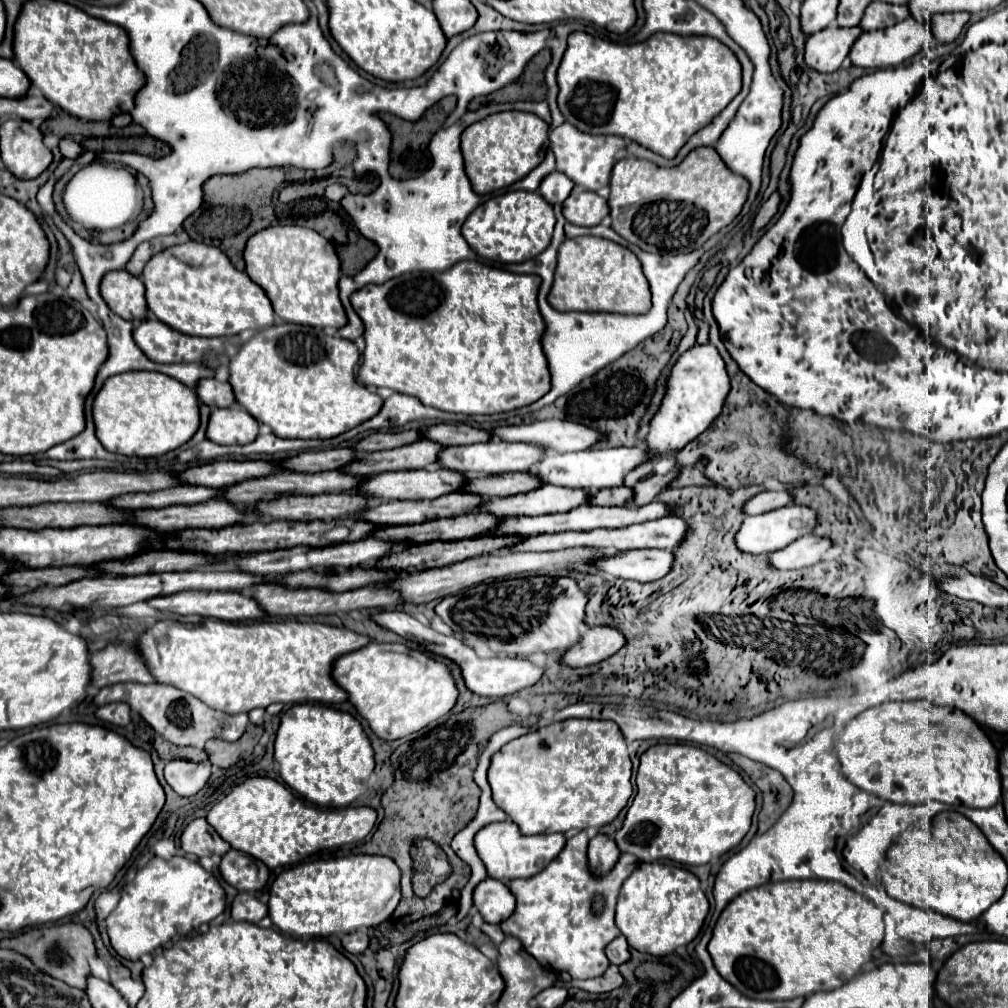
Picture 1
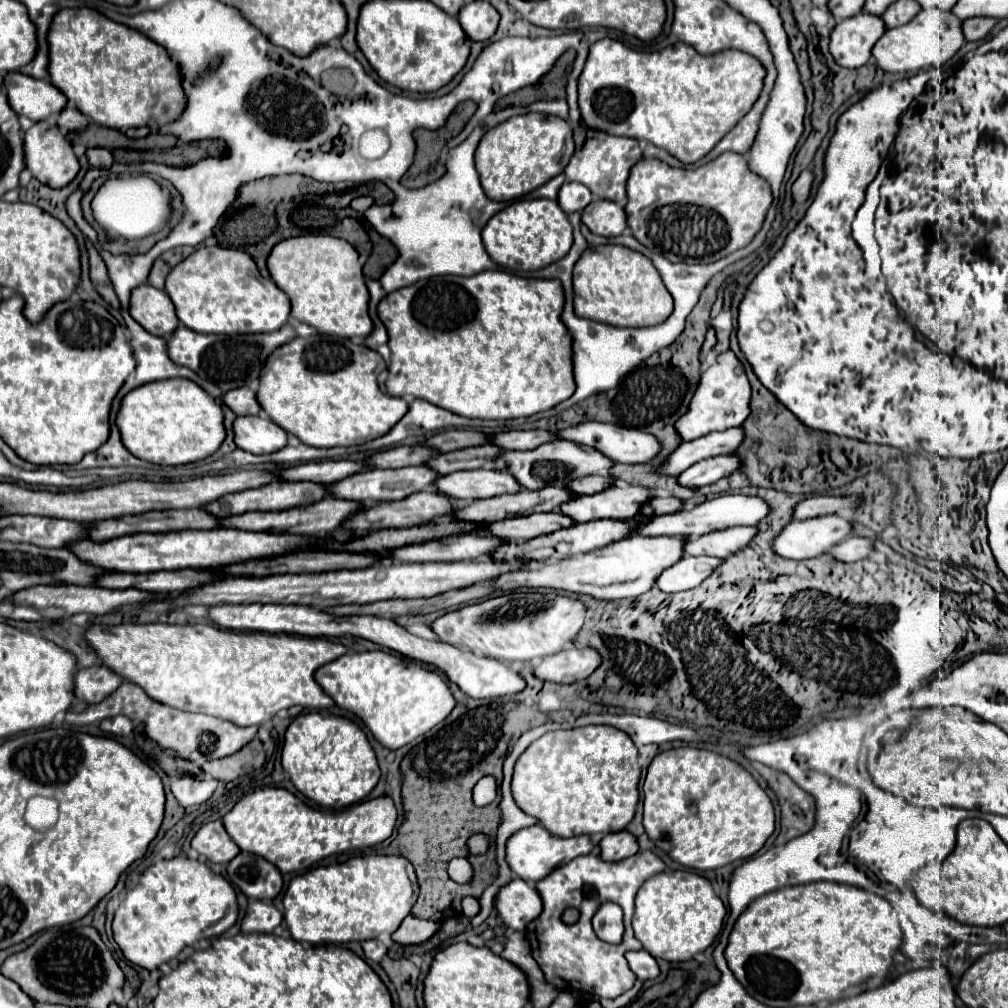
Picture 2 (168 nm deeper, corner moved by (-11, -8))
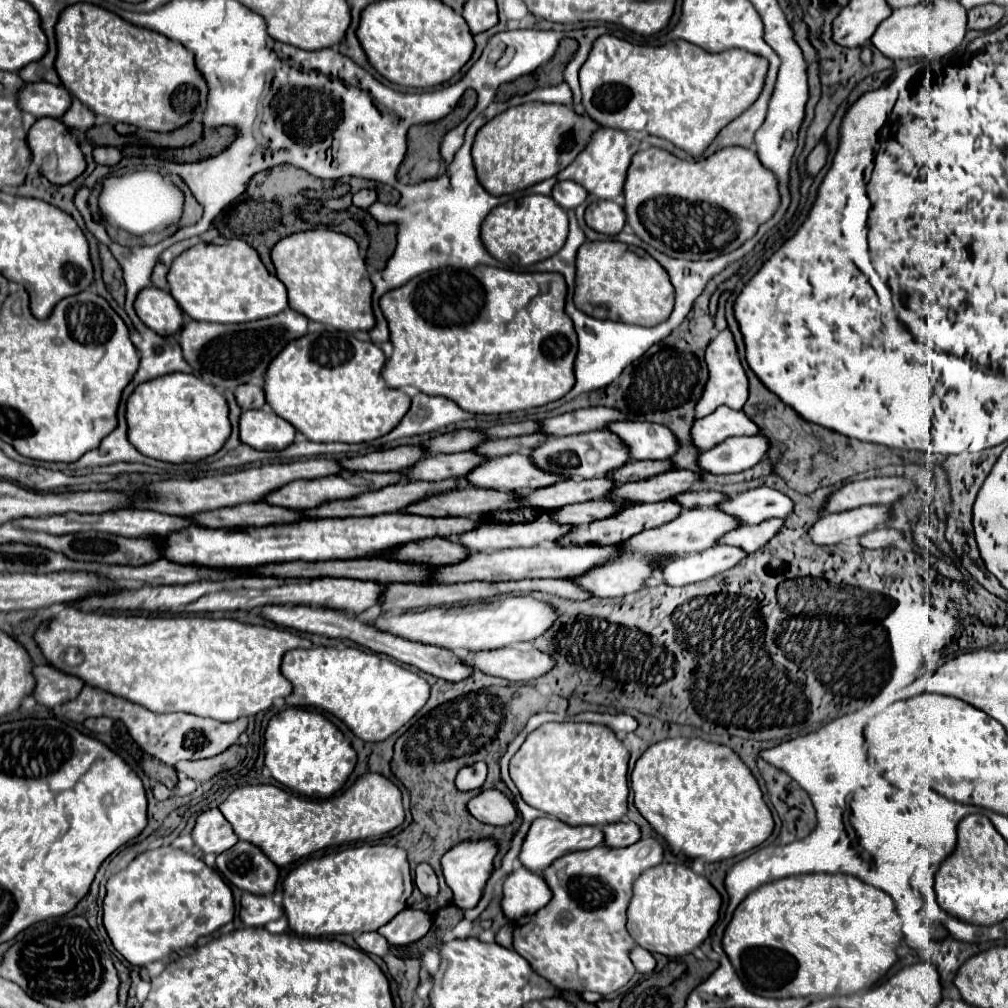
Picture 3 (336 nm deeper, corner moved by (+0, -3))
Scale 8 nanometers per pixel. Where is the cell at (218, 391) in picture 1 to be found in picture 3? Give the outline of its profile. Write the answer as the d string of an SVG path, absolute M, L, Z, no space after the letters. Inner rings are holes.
M240 385L234 395L242 409L262 409L262 405L266 403L264 389L260 385Z

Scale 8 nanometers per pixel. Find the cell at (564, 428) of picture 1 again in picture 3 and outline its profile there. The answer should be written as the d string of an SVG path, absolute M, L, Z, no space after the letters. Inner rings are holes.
M644 421L610 423L608 431L616 433L628 445L634 459L670 459L680 443L678 437L664 425Z

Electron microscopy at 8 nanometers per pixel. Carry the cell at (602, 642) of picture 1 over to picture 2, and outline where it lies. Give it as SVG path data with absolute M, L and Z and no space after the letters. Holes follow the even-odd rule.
M569 646L559 654L545 658L537 668L535 674L543 680L551 680L557 684L571 684L577 680L585 680L599 668L599 652L591 650L591 646Z

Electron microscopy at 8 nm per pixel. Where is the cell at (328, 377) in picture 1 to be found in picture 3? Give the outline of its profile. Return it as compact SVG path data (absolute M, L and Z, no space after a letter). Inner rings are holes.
M336 329L306 333L304 337L290 341L268 367L264 383L266 401L272 405L276 415L290 421L296 427L296 431L304 433L310 441L320 441L320 443L374 441L390 433L408 413L412 403L412 399L404 391L390 389L384 385L380 375L384 365L386 365L386 355L372 341L360 341L352 333Z

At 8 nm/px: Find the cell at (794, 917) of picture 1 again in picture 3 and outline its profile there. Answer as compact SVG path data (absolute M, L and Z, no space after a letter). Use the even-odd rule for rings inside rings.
M816 873L778 879L752 891L734 911L722 943L738 977L752 993L784 999L808 995L830 997L836 991L838 995L854 995L872 987L898 961L896 949L902 939L902 921L888 893L854 875Z

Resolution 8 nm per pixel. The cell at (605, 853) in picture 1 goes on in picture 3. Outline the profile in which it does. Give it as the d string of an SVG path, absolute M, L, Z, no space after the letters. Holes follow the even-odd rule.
M618 821L610 823L604 829L604 843L610 847L628 847L640 839L640 829L632 821Z

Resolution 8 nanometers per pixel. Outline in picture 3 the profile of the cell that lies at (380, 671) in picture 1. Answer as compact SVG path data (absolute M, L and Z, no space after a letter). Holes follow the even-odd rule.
M334 647L292 649L284 653L280 671L292 683L292 695L286 697L287 705L328 711L364 741L388 739L422 709L430 695L426 679L384 655L358 647L346 647L342 651Z

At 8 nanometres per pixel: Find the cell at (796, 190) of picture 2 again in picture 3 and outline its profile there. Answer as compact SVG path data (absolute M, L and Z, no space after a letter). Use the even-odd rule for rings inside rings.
M822 139L814 151L808 155L808 161L806 161L806 169L810 175L816 175L824 165L826 165L826 159L828 159L828 143Z

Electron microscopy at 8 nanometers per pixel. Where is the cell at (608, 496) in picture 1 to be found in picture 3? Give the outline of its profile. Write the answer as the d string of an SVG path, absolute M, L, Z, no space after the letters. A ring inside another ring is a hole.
M692 491L692 493L682 493L682 495L674 497L674 501L678 501L684 509L716 507L716 505L724 503L724 499L728 499L728 497L720 491Z

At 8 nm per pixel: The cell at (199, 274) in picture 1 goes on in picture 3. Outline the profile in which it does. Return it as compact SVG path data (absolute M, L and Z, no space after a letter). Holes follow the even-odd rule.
M230 239L224 245L198 243L184 251L170 267L168 285L180 309L196 321L246 323L260 317L272 317L288 307L282 281L268 273L258 251L242 239Z

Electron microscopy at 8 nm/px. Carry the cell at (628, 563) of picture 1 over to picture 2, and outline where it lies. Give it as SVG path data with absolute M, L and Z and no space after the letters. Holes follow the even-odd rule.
M711 556L683 558L683 562L675 562L675 566L663 570L655 586L661 592L669 592L669 594L695 588L719 566L719 562L721 558L711 558Z

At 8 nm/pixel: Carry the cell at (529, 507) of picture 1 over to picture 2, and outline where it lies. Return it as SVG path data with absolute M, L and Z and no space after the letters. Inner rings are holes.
M621 484L611 486L599 494L573 496L559 508L561 514L575 518L575 522L589 522L599 518L631 518L649 500L649 490Z

